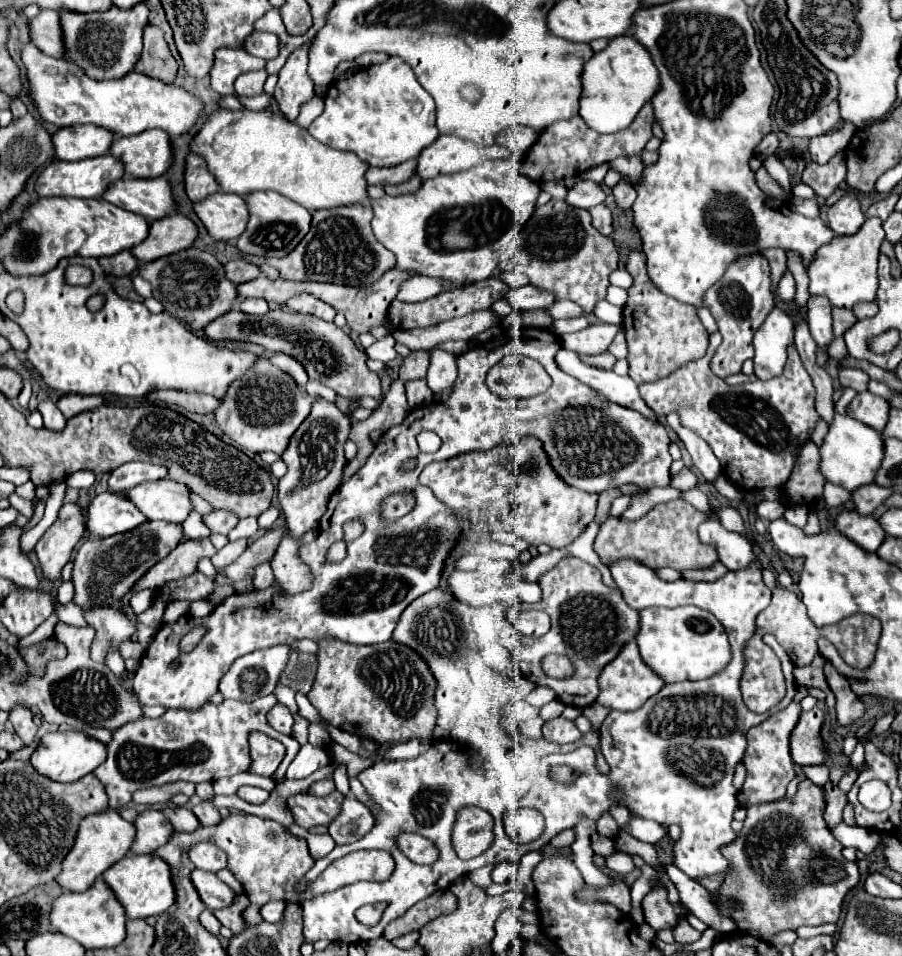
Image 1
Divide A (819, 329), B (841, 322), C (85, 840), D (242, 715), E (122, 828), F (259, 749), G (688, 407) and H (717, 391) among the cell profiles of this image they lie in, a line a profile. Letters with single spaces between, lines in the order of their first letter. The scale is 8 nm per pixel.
A
B
C E
D
F
G H

